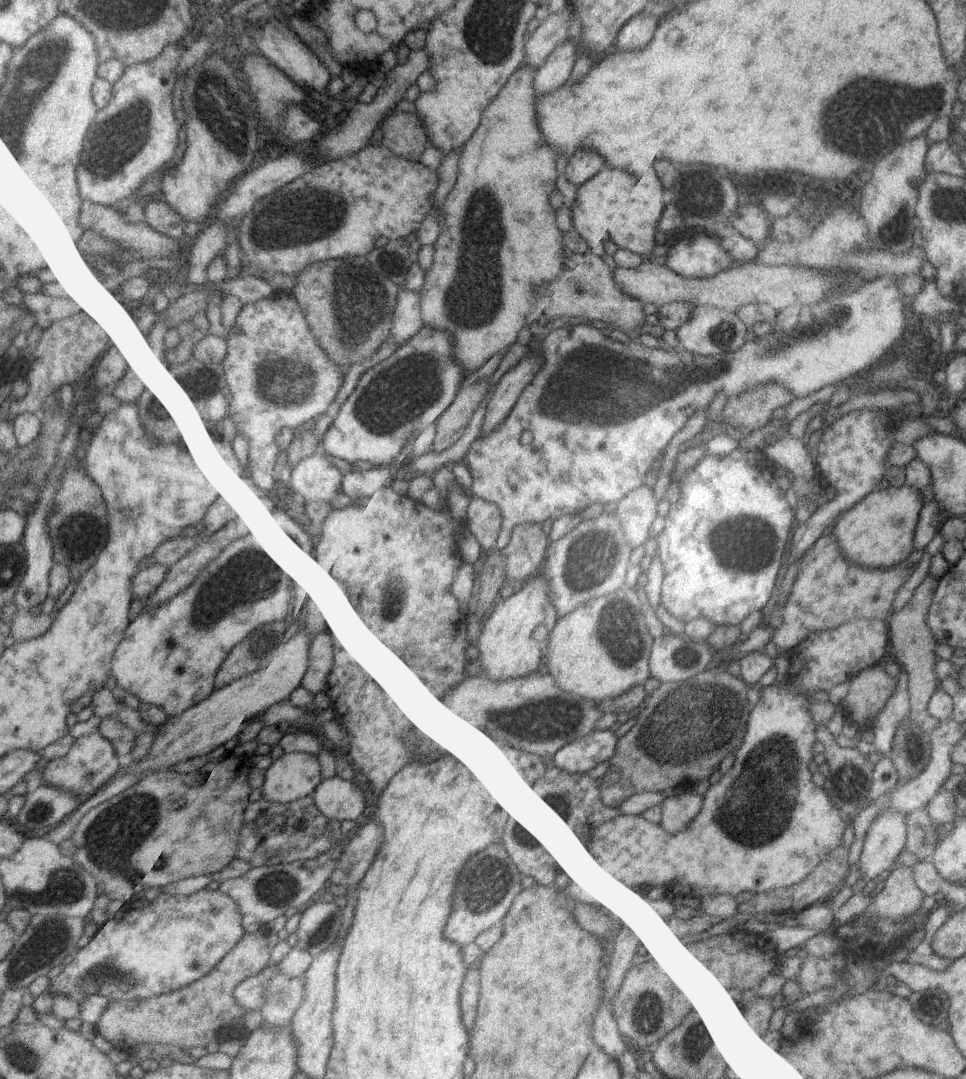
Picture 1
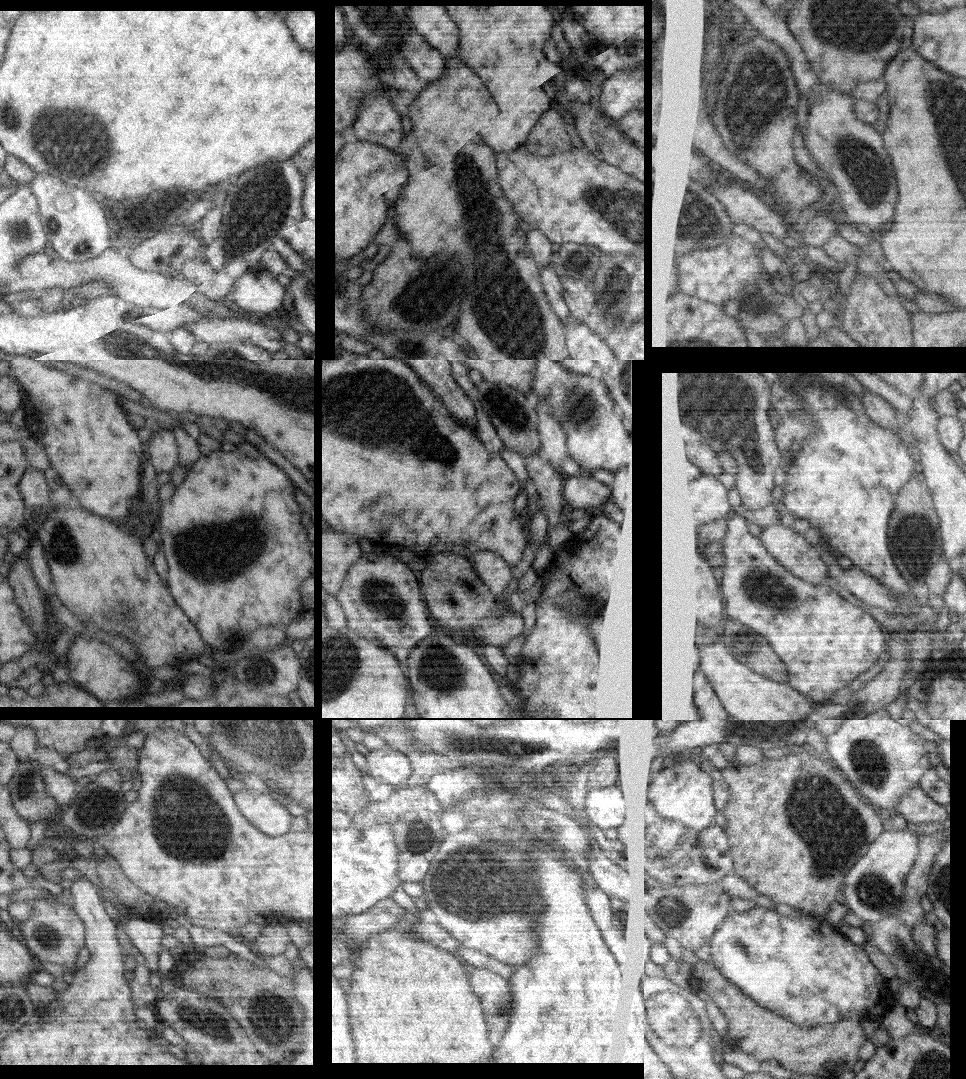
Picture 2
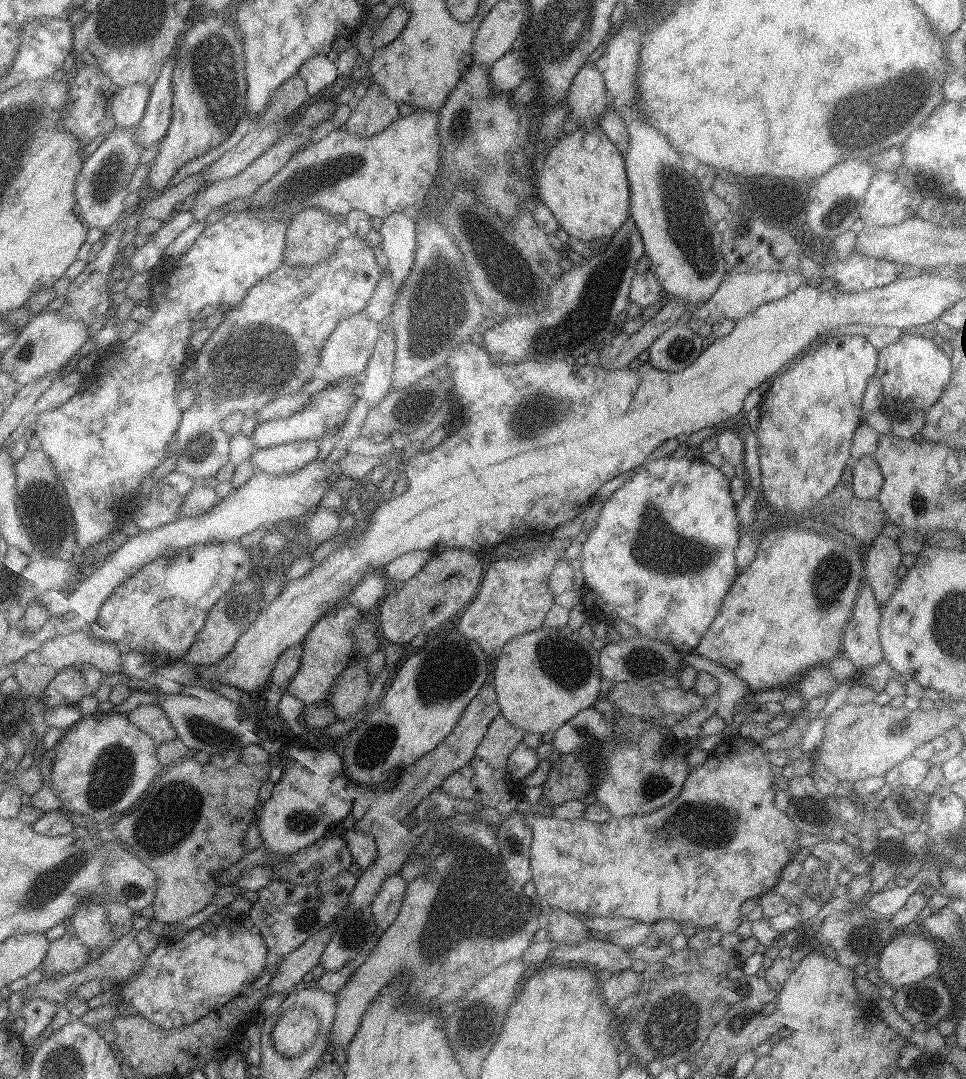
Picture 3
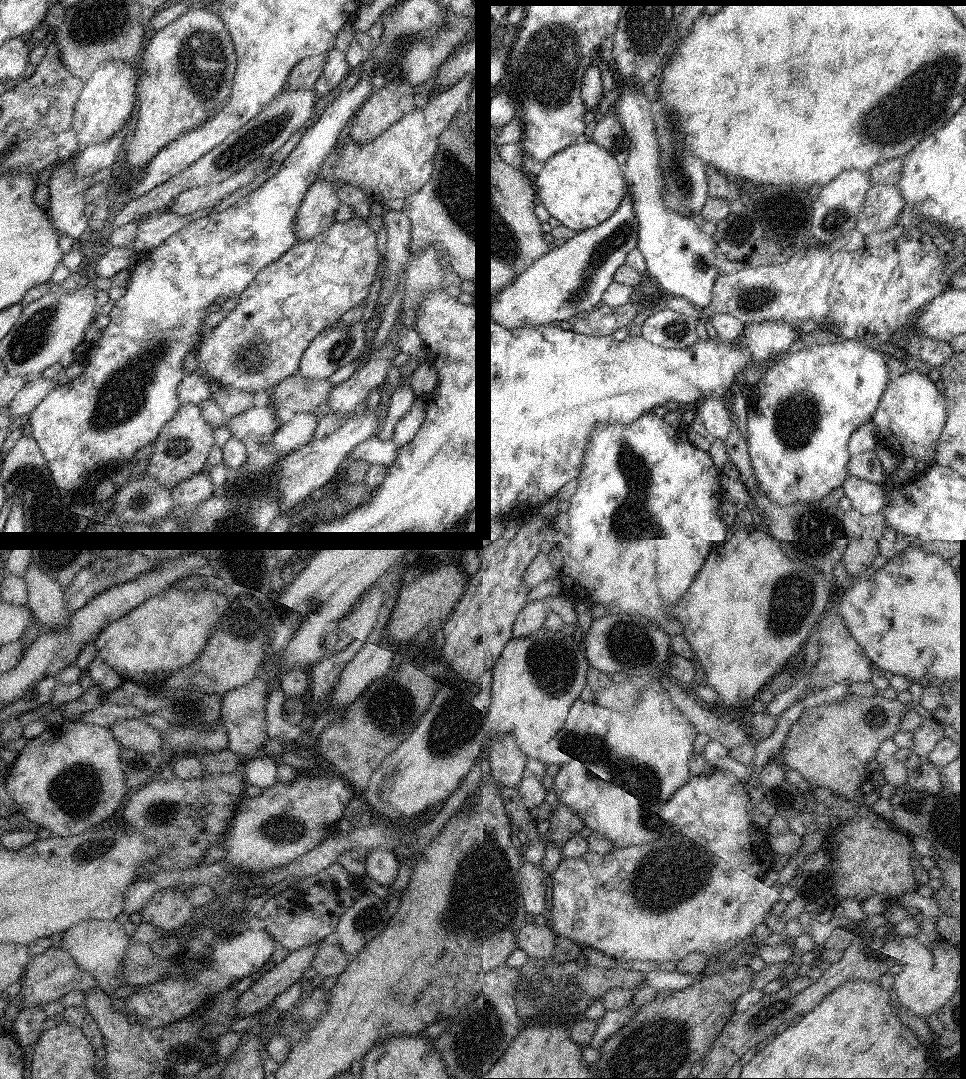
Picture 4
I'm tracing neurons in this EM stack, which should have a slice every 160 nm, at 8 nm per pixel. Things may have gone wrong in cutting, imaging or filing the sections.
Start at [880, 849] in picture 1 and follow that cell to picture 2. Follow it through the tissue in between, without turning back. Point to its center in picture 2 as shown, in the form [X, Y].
[86, 1043]

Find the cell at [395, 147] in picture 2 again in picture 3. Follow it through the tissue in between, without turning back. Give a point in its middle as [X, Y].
[588, 100]

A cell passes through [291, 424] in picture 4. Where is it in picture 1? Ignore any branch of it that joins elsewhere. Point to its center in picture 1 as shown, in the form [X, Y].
[317, 480]

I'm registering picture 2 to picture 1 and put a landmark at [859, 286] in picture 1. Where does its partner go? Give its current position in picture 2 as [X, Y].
[110, 300]

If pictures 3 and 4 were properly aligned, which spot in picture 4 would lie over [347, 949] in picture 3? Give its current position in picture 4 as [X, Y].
[359, 942]

